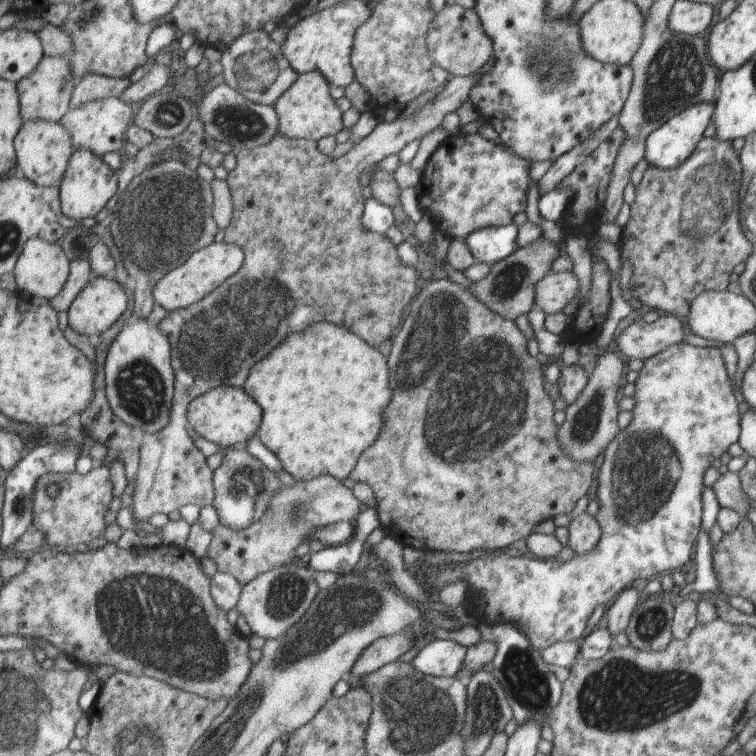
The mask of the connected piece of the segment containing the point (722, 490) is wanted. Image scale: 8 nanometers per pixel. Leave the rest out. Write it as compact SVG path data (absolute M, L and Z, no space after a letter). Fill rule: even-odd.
M727 471L720 474L712 489L721 507L735 510L742 517L746 517L748 510L754 505L751 498L742 490L738 473Z

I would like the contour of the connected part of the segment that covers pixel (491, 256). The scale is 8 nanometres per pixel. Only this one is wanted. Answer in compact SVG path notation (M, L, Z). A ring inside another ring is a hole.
M510 223L506 226L476 230L465 242L477 262L491 265L508 258L512 252L519 249L517 235L518 227Z

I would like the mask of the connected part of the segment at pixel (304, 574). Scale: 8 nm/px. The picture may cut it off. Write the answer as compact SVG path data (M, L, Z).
M292 562L288 566L279 566L276 570L259 574L254 581L241 586L236 608L246 619L252 634L268 640L282 637L298 624L314 604L319 591L314 582L314 573L306 565Z

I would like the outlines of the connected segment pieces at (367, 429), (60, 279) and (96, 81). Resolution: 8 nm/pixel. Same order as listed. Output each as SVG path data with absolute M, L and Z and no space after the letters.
M316 322L315 325L308 326L306 330L288 334L288 337L284 338L283 342L280 342L280 345L267 357L256 362L254 368L251 369L250 376L247 377L246 384L241 389L247 390L247 393L251 394L251 397L262 407L263 420L257 439L276 455L276 458L282 463L284 471L297 481L310 482L313 478L324 474L330 474L342 481L344 478L350 477L350 474L356 470L360 457L370 448L371 444L376 442L378 432L384 426L384 410L391 404L394 396L392 394L392 362L388 362L388 354L384 354L384 350L380 350L380 346L372 346L370 342L364 341L347 327L334 322Z
M31 238L16 266L15 278L19 290L38 298L54 300L63 293L67 282L71 280L71 260L72 258L68 257L61 243L50 242L48 238Z
M88 74L78 81L71 108L78 108L92 100L120 98L122 92L132 86L130 78L112 78L101 74Z

